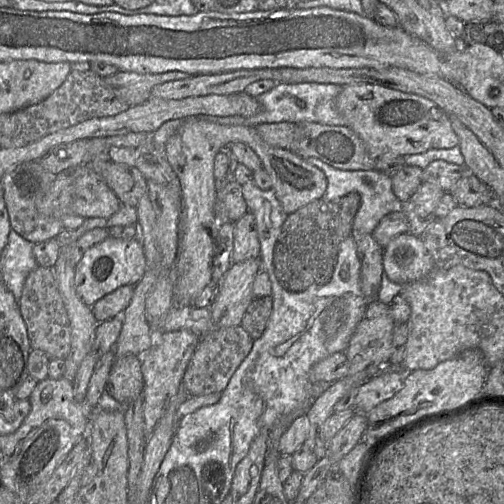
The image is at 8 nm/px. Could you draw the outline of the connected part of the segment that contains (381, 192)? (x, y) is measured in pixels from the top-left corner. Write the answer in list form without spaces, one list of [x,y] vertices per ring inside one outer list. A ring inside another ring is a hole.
[[[309,157],[306,161],[320,169],[327,178],[327,188],[322,197],[323,201],[337,202],[353,192],[361,196],[360,206],[353,221],[352,232],[371,234],[382,218],[391,212],[402,209],[402,203],[393,192],[390,176],[377,170],[341,170],[314,157]]]

